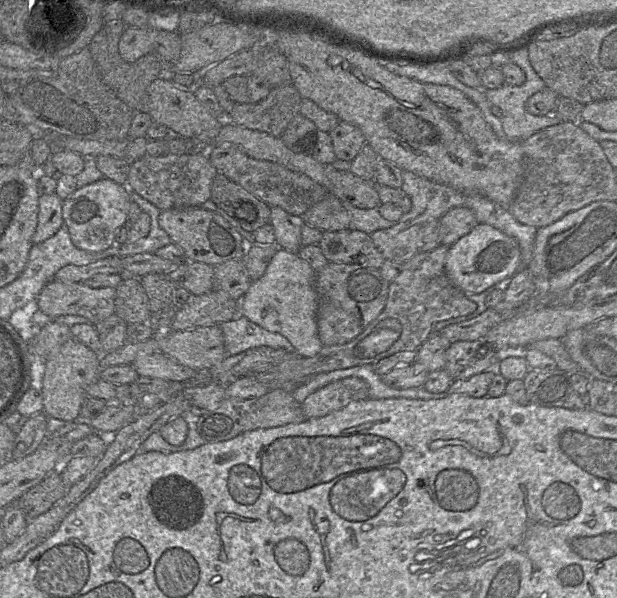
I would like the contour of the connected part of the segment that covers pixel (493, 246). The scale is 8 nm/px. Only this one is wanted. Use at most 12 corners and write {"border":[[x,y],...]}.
{"border":[[477,224],[449,247],[445,272],[479,294],[516,273],[517,241]]}

